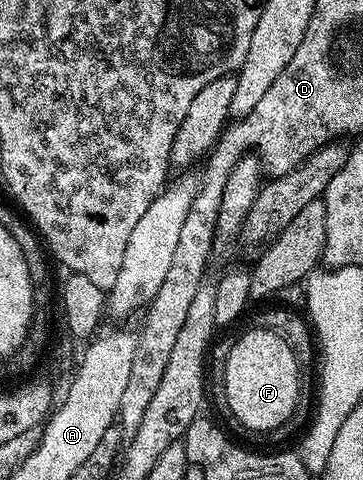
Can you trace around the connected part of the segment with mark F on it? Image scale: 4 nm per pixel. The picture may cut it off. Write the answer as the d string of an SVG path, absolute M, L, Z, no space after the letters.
M251 328L228 350L228 359L224 362L224 398L232 409L232 414L248 430L276 430L296 410L300 402L300 365L290 352L290 344L269 330Z

